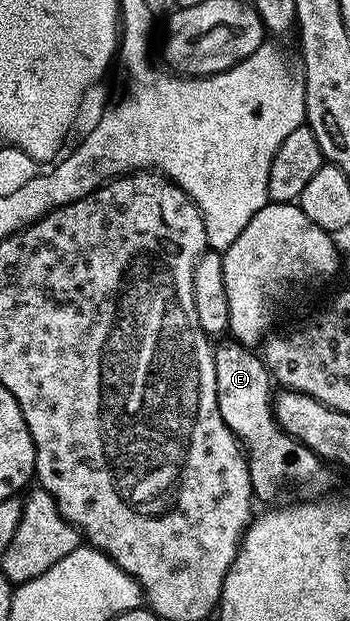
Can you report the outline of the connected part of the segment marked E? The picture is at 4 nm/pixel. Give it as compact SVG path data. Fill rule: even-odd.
M223 338L214 345L215 369L217 370L217 406L225 426L237 437L247 458L247 469L251 475L251 491L256 501L264 500L264 505L275 506L280 502L317 500L332 491L331 472L324 461L313 450L297 442L275 421L273 407L273 377L263 365L262 359L255 356L250 347L234 338Z

